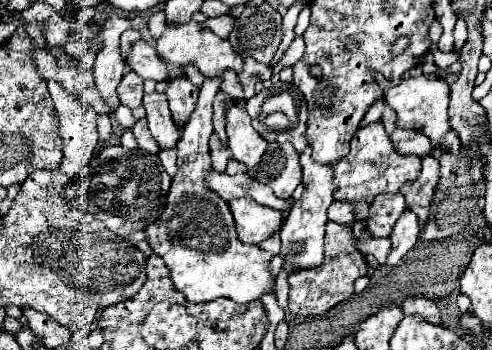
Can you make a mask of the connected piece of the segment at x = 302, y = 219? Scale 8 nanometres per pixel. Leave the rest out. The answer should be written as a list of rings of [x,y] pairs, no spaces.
[[[306,147],[300,155],[300,163],[304,169],[304,177],[302,177],[304,193],[290,209],[290,215],[284,223],[284,229],[280,231],[280,237],[282,237],[280,251],[284,255],[284,269],[286,271],[294,271],[300,267],[318,267],[318,263],[322,263],[322,255],[324,255],[324,225],[328,221],[326,211],[328,211],[330,203],[334,201],[332,195],[336,191],[336,185],[332,183],[334,167],[320,165],[310,155],[312,155],[312,147]]]

